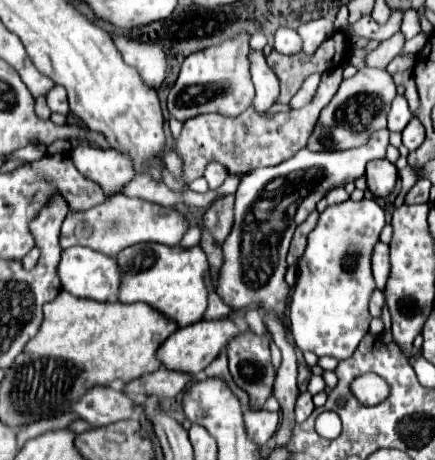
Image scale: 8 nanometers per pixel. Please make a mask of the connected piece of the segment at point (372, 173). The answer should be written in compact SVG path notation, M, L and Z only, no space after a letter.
M386 158L374 160L366 166L366 178L368 178L368 190L376 198L386 198L392 194L396 180L398 180L398 170L392 162Z

